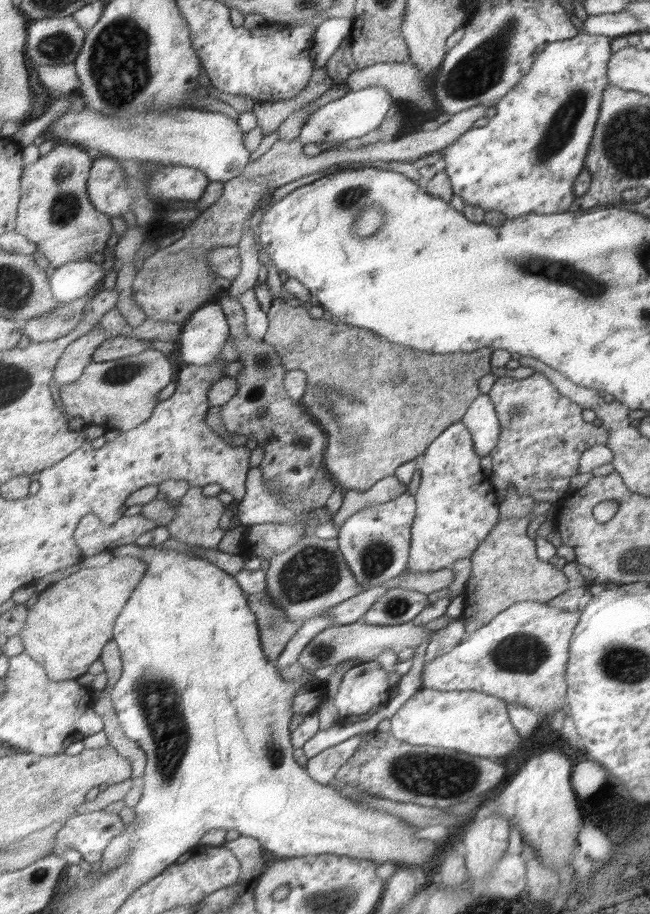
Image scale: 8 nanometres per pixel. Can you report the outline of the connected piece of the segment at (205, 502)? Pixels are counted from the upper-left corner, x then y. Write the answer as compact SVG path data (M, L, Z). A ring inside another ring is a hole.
M191 486L191 490L187 492L187 496L177 504L177 516L171 520L171 524L167 524L167 532L171 538L177 538L185 544L191 546L199 546L199 548L219 548L227 530L223 530L219 526L219 520L223 516L223 512L227 510L227 506L215 496L205 496L201 492L201 488Z

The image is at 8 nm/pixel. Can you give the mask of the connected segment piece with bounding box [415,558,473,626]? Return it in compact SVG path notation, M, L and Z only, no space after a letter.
M465 558L465 560L455 562L455 564L453 564L453 572L455 572L455 574L453 574L453 586L447 588L447 590L451 590L449 596L447 596L447 598L441 598L441 600L437 600L437 602L433 602L433 604L429 604L429 606L421 612L421 616L415 618L415 624L425 626L425 624L429 624L429 622L433 622L433 620L437 620L437 618L443 618L445 612L447 612L447 606L451 604L451 600L453 600L455 596L467 592L469 580L473 578L473 558Z

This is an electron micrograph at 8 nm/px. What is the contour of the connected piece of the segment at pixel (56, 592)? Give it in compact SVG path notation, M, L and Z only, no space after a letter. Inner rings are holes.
M113 556L113 560L103 568L79 568L77 574L71 574L51 586L47 586L37 602L29 610L29 618L25 622L23 632L19 634L23 642L23 652L33 656L39 664L45 666L49 672L49 678L55 682L71 682L81 676L85 676L91 668L91 664L105 654L105 646L115 640L115 628L117 620L121 618L125 606L137 592L137 586L145 582L145 576L149 572L149 562L145 558L137 556Z

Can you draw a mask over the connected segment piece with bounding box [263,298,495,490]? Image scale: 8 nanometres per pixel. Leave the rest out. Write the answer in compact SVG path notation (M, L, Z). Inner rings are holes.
M281 298L271 302L267 318L269 330L263 342L279 350L287 372L307 374L307 388L301 398L301 404L307 408L307 412L311 412L311 416L319 420L323 430L329 434L325 470L329 470L337 480L337 486L345 490L371 490L373 486L377 486L377 482L395 476L401 466L425 454L429 446L433 446L433 442L437 442L437 438L441 438L445 430L461 422L473 406L473 402L477 402L477 398L483 396L481 380L493 370L495 348L477 350L473 354L431 356L429 352L419 352L407 346L391 344L379 334L357 326L345 332L345 324L331 326L331 322L327 322L325 318L315 320L301 306L291 308ZM427 358L437 360L437 364L429 364Z

